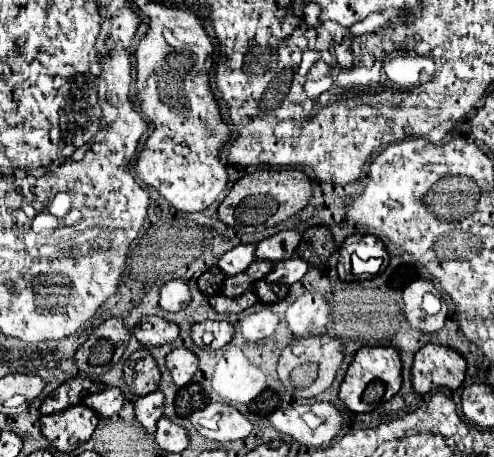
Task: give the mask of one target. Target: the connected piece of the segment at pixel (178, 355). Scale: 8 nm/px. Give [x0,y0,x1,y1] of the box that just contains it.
[166,349,198,385]

